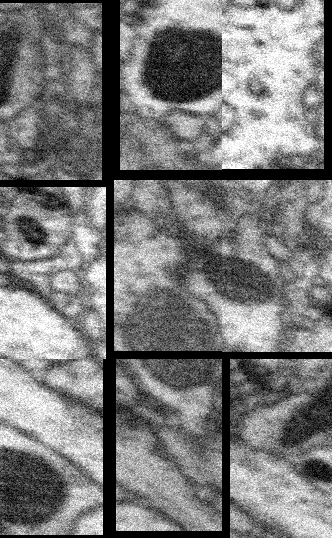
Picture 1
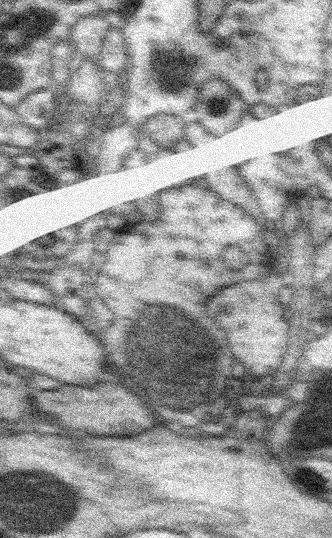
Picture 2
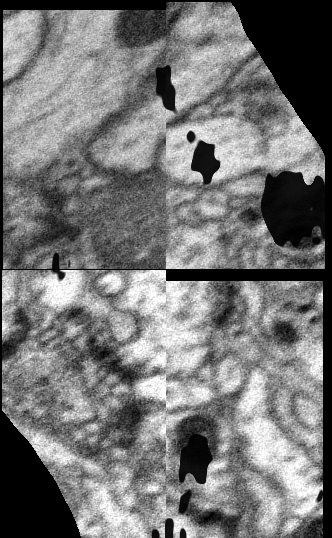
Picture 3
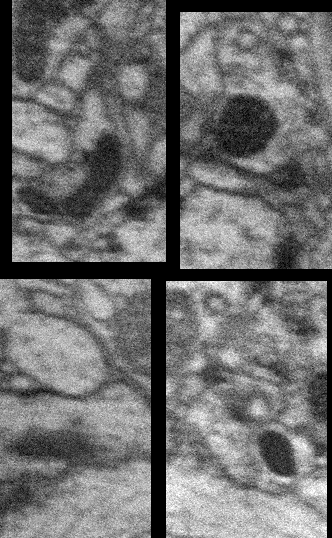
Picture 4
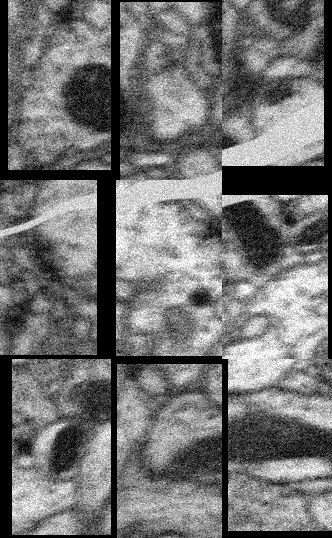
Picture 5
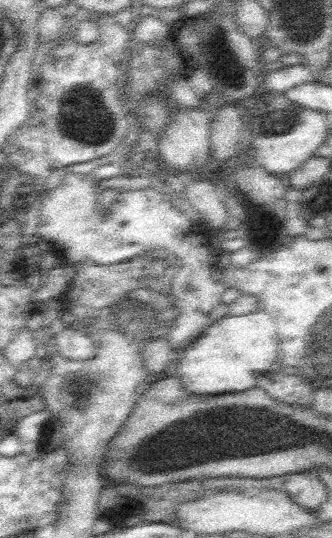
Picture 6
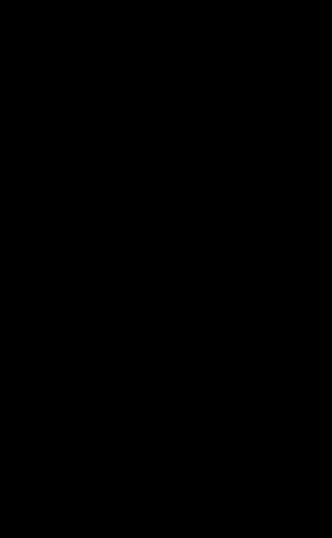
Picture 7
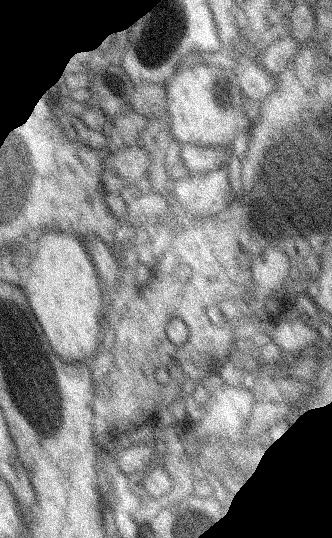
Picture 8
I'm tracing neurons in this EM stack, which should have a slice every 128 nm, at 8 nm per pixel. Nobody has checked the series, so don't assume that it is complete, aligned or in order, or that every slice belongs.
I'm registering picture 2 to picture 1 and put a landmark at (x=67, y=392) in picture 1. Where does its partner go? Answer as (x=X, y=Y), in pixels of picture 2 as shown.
(x=80, y=407)

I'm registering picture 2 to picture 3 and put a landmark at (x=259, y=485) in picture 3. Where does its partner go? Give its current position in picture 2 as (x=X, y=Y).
(x=197, y=30)

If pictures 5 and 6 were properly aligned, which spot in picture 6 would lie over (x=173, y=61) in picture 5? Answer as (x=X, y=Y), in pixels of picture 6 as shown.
(x=166, y=63)

